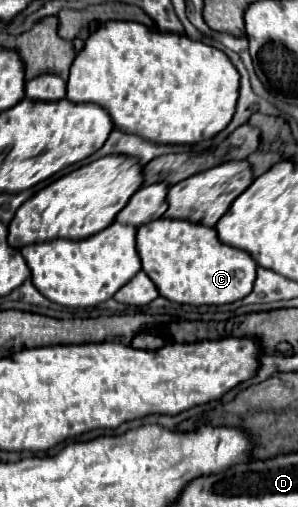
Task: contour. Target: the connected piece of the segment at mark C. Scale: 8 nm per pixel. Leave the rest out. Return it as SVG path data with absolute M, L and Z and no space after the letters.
M159 218L149 224L143 224L137 228L137 252L143 264L143 272L155 282L159 294L171 302L177 304L229 304L235 300L245 298L251 292L251 286L255 282L255 270L257 264L251 256L247 256L243 250L227 246L219 242L217 232L207 226L199 226L187 220L169 220L169 218Z

